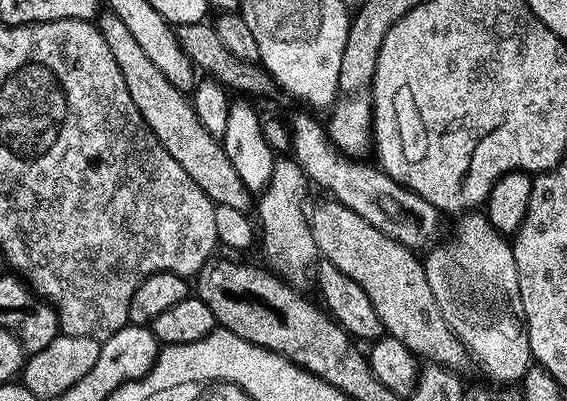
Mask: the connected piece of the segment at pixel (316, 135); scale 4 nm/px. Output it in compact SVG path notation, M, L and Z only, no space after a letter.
M296 115L293 117L292 127L290 125L290 155L315 186L317 183L322 190L329 191L327 194L337 203L358 213L362 220L368 221L375 229L381 230L386 236L400 242L409 250L415 253L427 252L441 238L440 219L442 215L434 205L430 205L430 201L426 201L409 187L403 187L401 183L391 179L386 172L380 170L379 166L371 162L370 164L364 163L368 161L360 157L345 155L343 151L338 150L333 145L331 137L328 136L325 124L321 120L319 123L314 116Z

